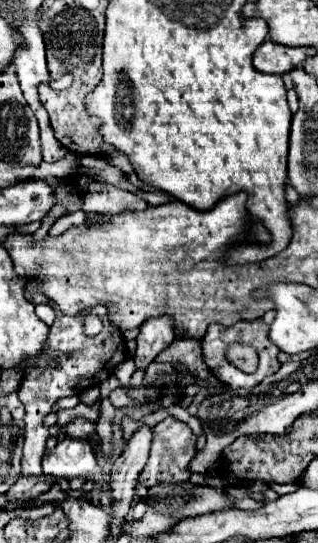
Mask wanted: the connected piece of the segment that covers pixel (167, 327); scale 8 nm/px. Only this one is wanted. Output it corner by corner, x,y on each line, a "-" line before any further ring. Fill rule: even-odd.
167,315
143,323
141,333
137,337
137,353
135,353
137,369
147,369
147,365
171,343
173,343
173,323

